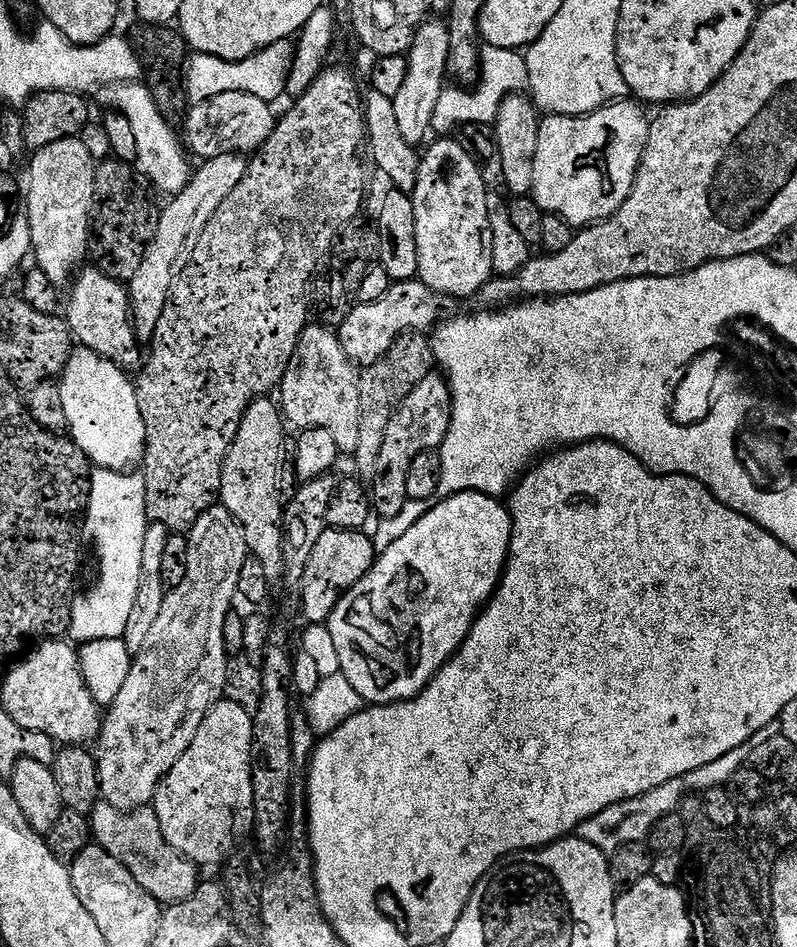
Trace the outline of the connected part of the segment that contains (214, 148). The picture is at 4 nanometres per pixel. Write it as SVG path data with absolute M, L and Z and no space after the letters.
M249 92L218 94L209 100L192 104L188 117L184 120L184 132L182 128L187 151L193 157L200 156L201 161L218 158L227 152L255 153L268 141L276 128L278 116L277 113L272 113L272 108L273 105L269 101L254 98L254 94Z

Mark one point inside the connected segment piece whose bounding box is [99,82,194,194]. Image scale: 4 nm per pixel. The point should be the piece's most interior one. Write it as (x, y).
(162, 157)

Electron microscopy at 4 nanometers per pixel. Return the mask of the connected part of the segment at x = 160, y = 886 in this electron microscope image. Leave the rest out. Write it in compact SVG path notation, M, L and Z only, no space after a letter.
M97 804L90 817L92 825L92 840L99 847L106 850L161 905L176 904L179 900L190 898L194 894L198 883L197 865L179 856L172 847L164 840L162 830L158 826L158 814L155 807L136 808L132 812L123 812L114 807L113 804Z

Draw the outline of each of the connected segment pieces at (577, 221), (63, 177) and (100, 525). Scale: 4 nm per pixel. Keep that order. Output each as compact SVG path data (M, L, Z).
M625 98L607 104L589 116L545 115L538 130L538 154L534 154L534 186L530 193L536 205L549 216L562 217L574 230L610 219L622 206L622 202L626 202L634 186L650 123L649 117L644 117L643 110L639 103Z
M79 138L54 142L39 149L31 160L32 169L28 172L28 184L26 180L26 220L28 216L28 232L32 235L30 248L34 253L34 264L50 277L50 282L58 286L68 286L77 275L78 269L85 263L84 256L86 260L90 252L90 213L96 202L98 162L90 156Z
M97 467L95 469L95 471L93 471L93 473L92 473L92 489L90 490L90 494L88 495L88 510L86 513L86 528L87 528L87 531L88 531L88 528L90 531L92 531L92 536L94 539L96 539L96 556L98 559L100 559L100 577L97 578L96 585L94 585L93 588L89 590L88 596L81 595L79 597L79 599L77 599L75 601L75 603L73 603L73 606L72 606L72 626L70 629L70 636L71 636L71 639L73 641L75 641L75 643L77 645L80 645L80 646L89 644L90 642L94 642L95 640L118 640L118 639L121 639L121 637L123 637L123 635L124 635L124 631L126 630L126 621L128 621L128 619L130 619L130 609L133 608L133 606L134 606L134 598L138 598L138 586L140 585L140 575L142 575L142 542L146 542L146 530L148 529L148 525L149 525L150 521L148 519L148 511L146 510L146 486L144 485L143 475L140 475L140 474L137 474L137 476L130 476L130 475L134 475L134 474L125 474L123 471L112 471L110 469L99 468L99 467Z

